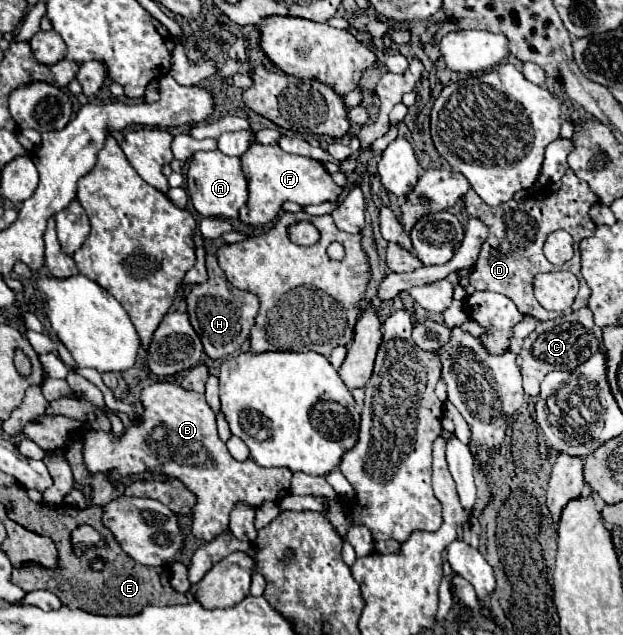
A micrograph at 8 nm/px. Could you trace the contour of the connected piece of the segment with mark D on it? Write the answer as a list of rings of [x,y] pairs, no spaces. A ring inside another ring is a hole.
[[[567,169],[567,173],[563,175],[563,179],[559,183],[553,183],[551,187],[543,187],[539,189],[535,195],[529,195],[521,201],[507,201],[503,205],[497,207],[489,207],[487,203],[483,203],[483,199],[479,199],[479,195],[475,195],[475,191],[469,191],[465,195],[465,207],[469,215],[479,217],[481,221],[485,221],[489,225],[489,237],[481,247],[479,259],[475,263],[475,267],[471,269],[469,275],[469,283],[477,289],[477,291],[495,291],[501,295],[507,295],[523,315],[531,315],[539,321],[553,320],[553,311],[543,309],[535,295],[533,295],[533,277],[541,271],[555,271],[555,269],[567,269],[571,273],[577,275],[579,279],[579,295],[573,303],[573,311],[587,307],[587,299],[591,289],[587,287],[581,271],[579,271],[579,241],[583,237],[589,237],[595,233],[595,223],[589,217],[589,209],[593,205],[597,205],[599,199],[595,199],[595,193],[591,191],[591,187],[587,187],[587,183],[583,183],[571,169]],[[563,229],[567,233],[571,233],[573,237],[573,247],[575,247],[575,255],[569,263],[565,263],[563,267],[555,267],[551,263],[547,263],[545,255],[543,255],[543,243],[547,239],[549,233]]]

